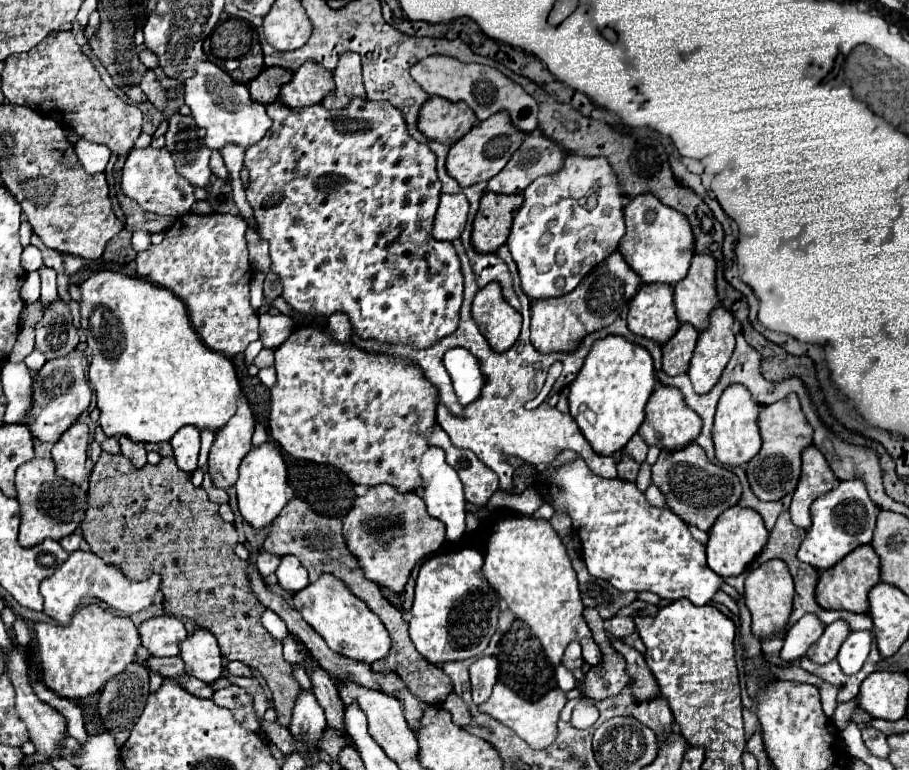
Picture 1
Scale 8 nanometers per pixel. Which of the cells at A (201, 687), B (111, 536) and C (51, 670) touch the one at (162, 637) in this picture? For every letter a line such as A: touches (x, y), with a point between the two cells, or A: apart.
A: apart
B: touches (173, 615)
C: touches (139, 636)

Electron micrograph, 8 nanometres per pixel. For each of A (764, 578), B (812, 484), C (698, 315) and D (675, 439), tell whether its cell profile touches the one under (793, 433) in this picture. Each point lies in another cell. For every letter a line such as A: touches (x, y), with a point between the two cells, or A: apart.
A: apart
B: touches (800, 469)
C: apart
D: apart

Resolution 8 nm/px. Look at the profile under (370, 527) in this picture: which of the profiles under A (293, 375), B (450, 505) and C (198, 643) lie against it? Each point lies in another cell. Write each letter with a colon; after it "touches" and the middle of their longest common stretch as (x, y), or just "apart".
A: touches (394, 486)
B: touches (432, 515)
C: apart

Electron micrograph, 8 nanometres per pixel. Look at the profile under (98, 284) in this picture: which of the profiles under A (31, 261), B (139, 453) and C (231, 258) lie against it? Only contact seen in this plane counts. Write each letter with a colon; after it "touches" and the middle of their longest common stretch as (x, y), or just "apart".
A: apart
B: touches (131, 438)
C: touches (188, 314)

